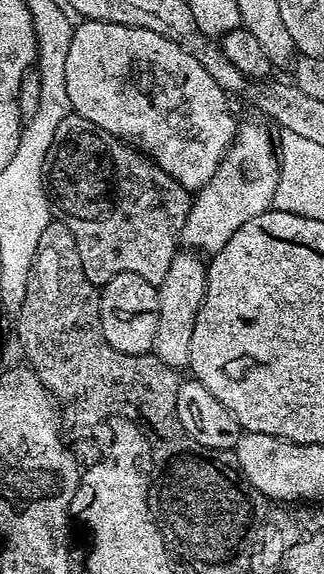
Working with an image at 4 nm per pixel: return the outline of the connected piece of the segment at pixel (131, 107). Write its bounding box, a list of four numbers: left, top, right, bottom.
[65,20,237,190]

